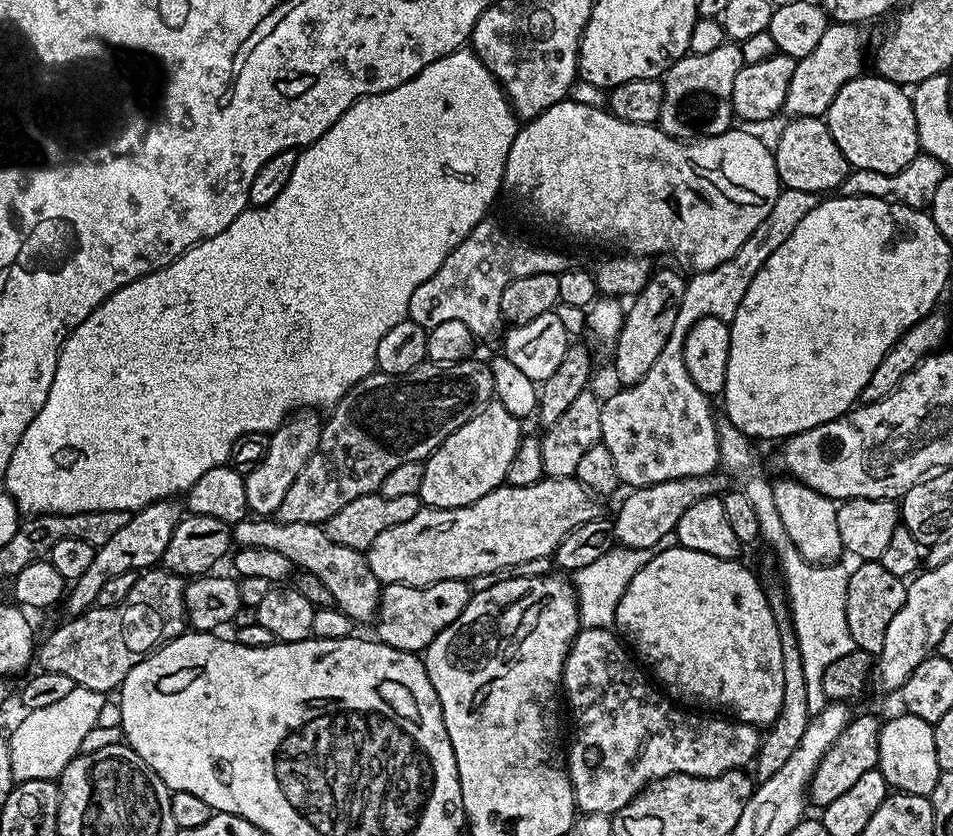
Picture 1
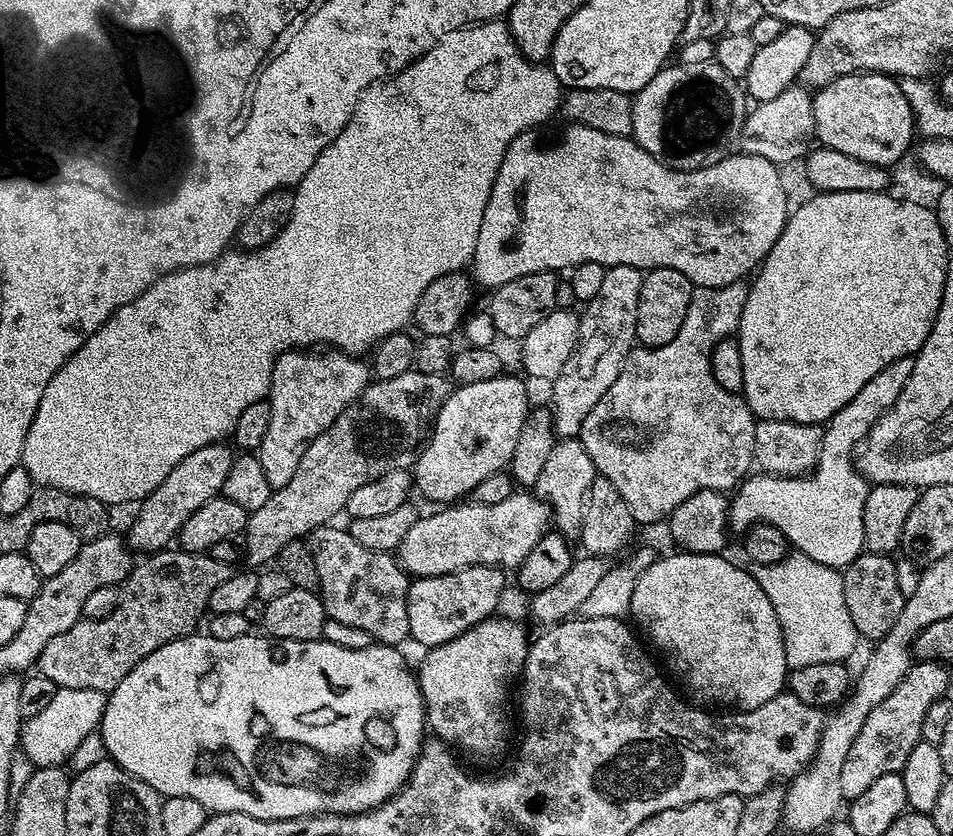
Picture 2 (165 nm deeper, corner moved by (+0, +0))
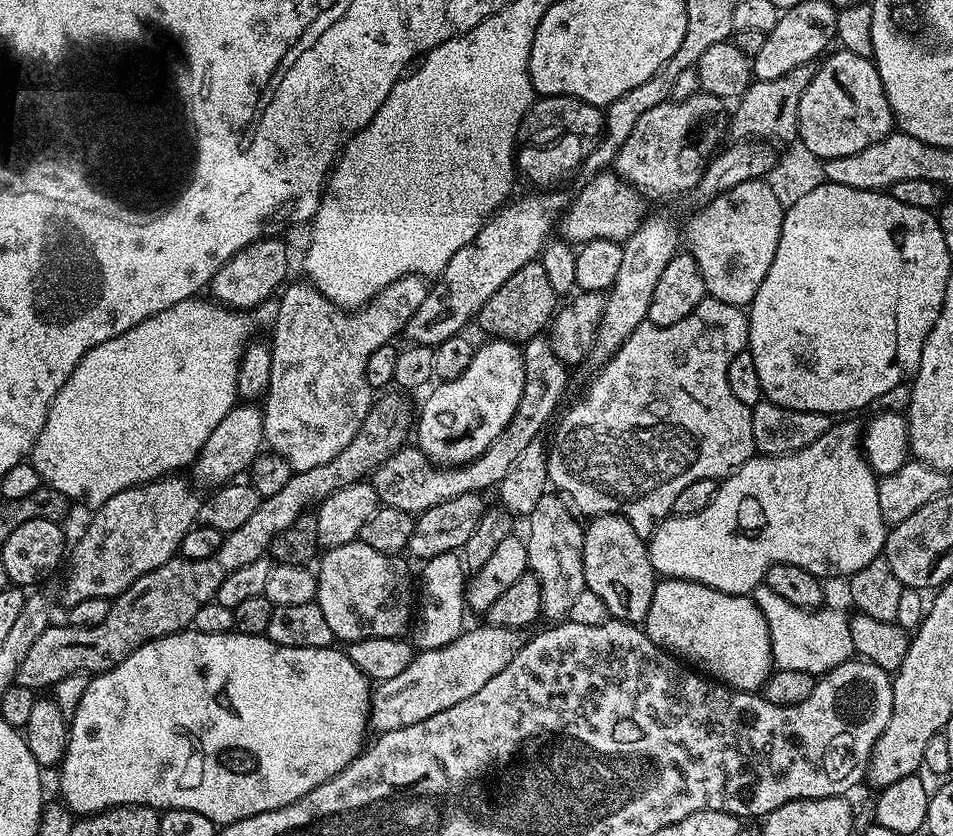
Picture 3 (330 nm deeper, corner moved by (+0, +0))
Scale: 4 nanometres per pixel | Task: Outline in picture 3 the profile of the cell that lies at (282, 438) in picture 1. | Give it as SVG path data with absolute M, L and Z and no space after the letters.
M403 276L390 282L390 286L382 289L361 308L351 310L339 308L312 284L291 284L279 293L276 318L270 325L272 361L262 411L265 445L286 458L293 472L301 472L330 462L330 458L336 458L342 450L346 450L346 446L350 446L350 442L354 442L374 403L374 389L366 382L366 361L374 350L378 350L378 346L393 343L397 339L395 336L407 329L410 318L414 318L414 310L426 302L430 284L423 276Z

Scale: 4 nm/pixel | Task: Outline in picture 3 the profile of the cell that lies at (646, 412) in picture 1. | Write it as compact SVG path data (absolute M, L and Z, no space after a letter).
M705 298L702 302L698 302L698 306L693 312L686 314L686 318L682 318L682 322L674 322L674 326L658 326L647 322L640 324L597 371L600 373L593 378L592 385L584 392L584 397L561 418L560 425L557 426L556 433L552 436L552 444L550 440L547 445L549 485L557 493L567 497L571 507L581 517L591 518L607 512L617 512L618 515L626 518L626 522L630 522L630 526L634 526L638 535L645 538L651 537L652 531L662 521L673 515L674 498L678 498L678 494L682 494L682 490L686 490L686 486L699 480L719 482L734 470L741 468L756 452L752 410L742 402L738 402L738 398L734 398L734 393L730 390L730 382L726 378L726 370L730 370L730 362L733 360L734 354L745 351L747 346L748 317L745 309L739 304L727 304L711 298Z

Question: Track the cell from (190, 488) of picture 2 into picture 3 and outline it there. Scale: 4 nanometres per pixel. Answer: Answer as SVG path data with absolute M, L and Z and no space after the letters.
M252 402L237 403L230 414L226 414L226 418L222 418L222 422L214 426L210 438L206 438L202 450L190 465L191 475L195 483L204 490L215 490L222 484L231 484L247 473L254 458L260 455L264 447L263 411Z

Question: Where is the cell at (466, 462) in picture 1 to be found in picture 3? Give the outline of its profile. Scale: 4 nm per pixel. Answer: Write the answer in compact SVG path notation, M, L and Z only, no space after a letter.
M495 338L487 341L473 351L470 358L470 366L462 370L453 380L439 381L431 389L432 393L424 400L424 405L419 405L418 419L414 424L414 440L425 454L434 463L441 466L455 466L468 464L474 458L478 458L506 430L510 418L514 418L514 410L518 410L518 398L522 398L522 382L526 382L526 370L524 369L524 354L519 343L511 340L497 340Z

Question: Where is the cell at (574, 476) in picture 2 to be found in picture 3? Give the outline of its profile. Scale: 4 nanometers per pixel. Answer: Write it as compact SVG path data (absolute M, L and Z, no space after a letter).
M546 494L534 506L526 518L528 524L528 567L531 575L538 578L542 594L541 613L549 616L549 621L560 622L565 619L574 606L574 598L585 591L584 563L582 546L584 545L585 525L578 519L577 513L570 507L569 501L560 494Z

